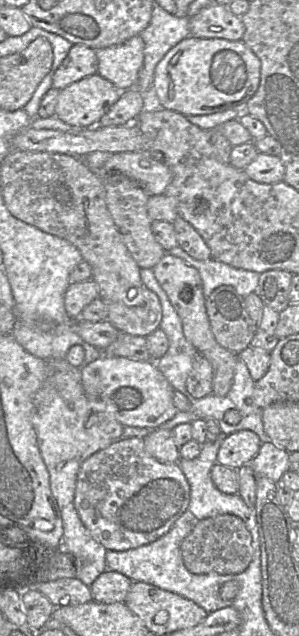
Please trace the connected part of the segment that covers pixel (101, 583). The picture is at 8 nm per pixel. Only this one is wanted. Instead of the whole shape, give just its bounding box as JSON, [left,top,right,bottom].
[89,570,132,604]

